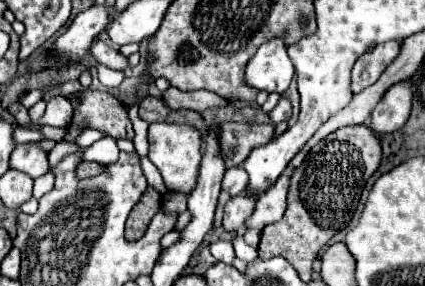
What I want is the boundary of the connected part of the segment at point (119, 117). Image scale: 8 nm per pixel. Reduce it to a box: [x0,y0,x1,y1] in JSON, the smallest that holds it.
[65,91,133,141]

